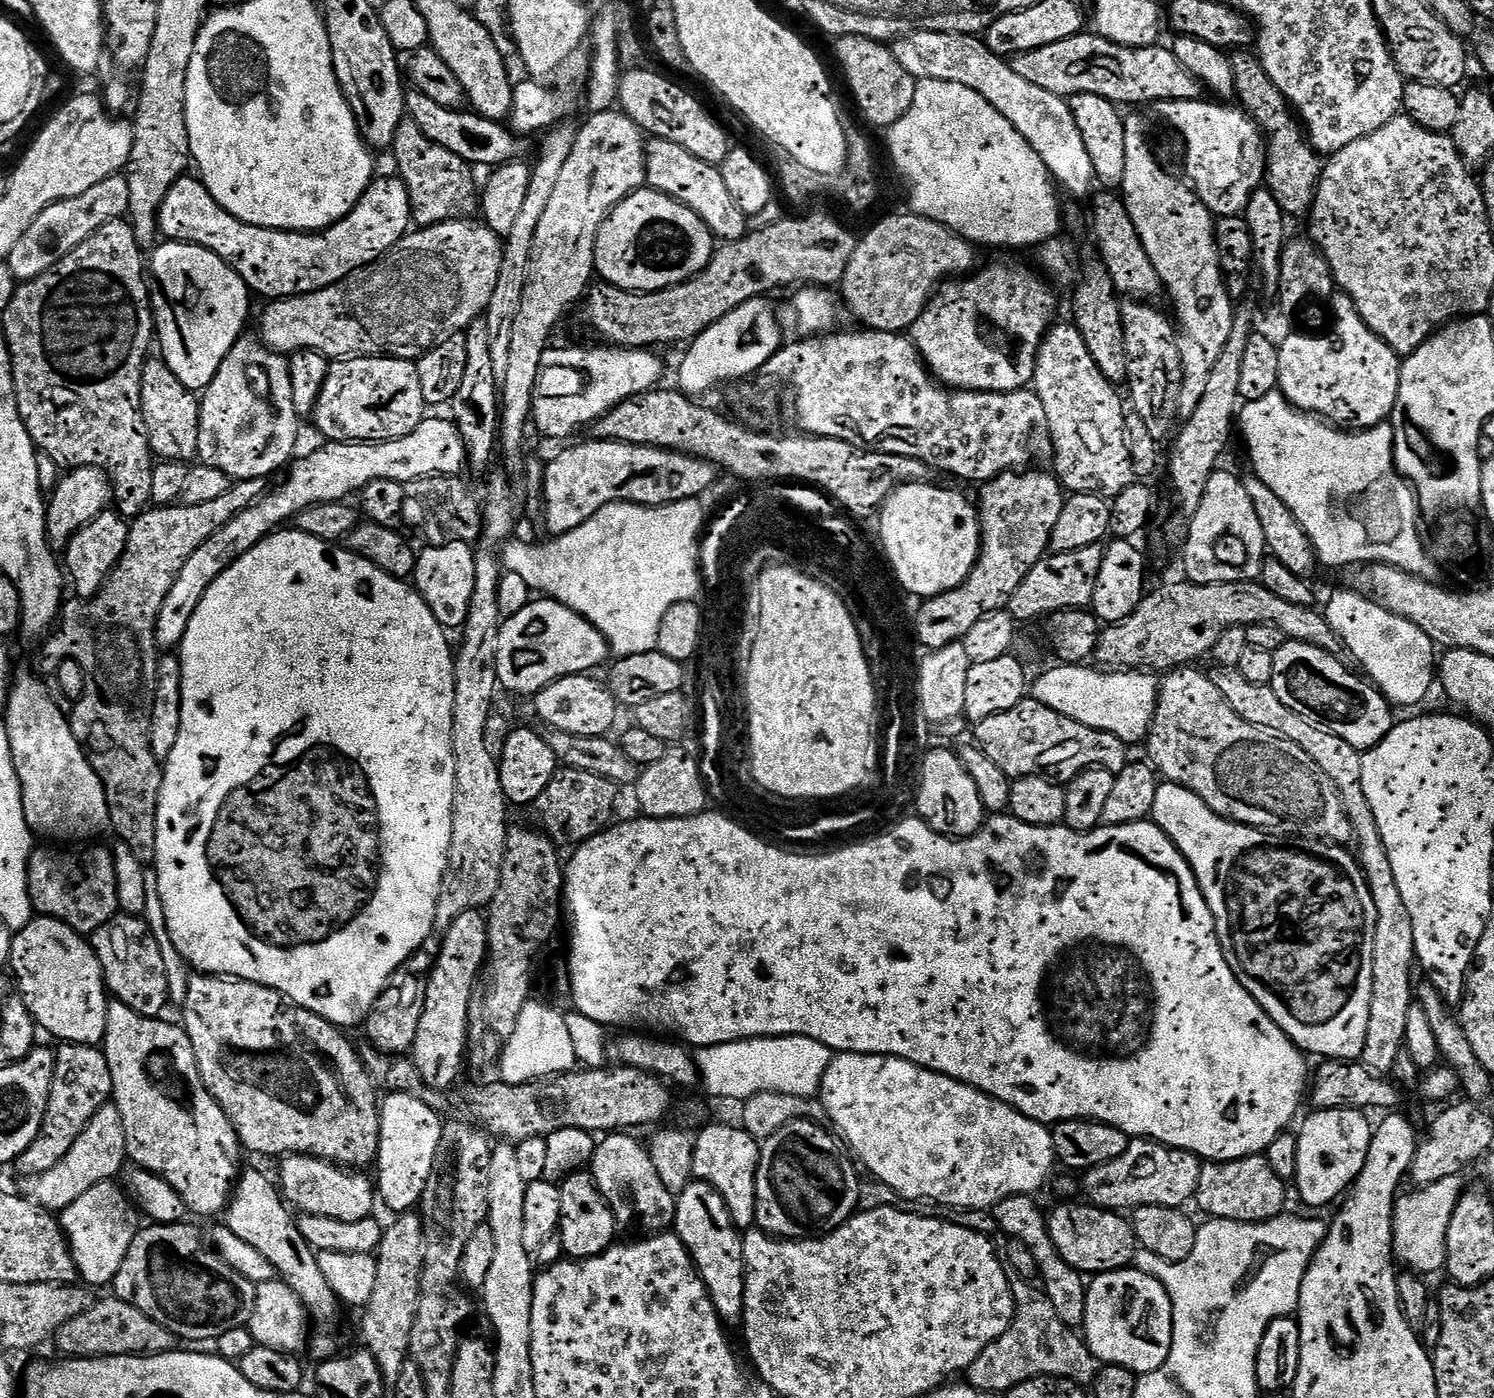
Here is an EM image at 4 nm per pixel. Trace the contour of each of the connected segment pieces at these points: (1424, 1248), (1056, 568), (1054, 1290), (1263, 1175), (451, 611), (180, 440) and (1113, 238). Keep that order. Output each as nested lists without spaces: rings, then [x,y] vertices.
[[[1460,1176],[1442,1178],[1442,1182],[1417,1187],[1412,1190],[1416,1192],[1409,1196],[1401,1195],[1397,1199],[1392,1219],[1392,1247],[1395,1259],[1401,1265],[1404,1263],[1405,1269],[1417,1274],[1429,1274],[1444,1268],[1446,1230],[1450,1226],[1454,1206],[1466,1188],[1462,1181]]]
[[[1095,544],[1073,552],[1045,555],[1030,570],[1030,574],[1022,578],[1022,586],[1014,590],[1006,611],[1013,620],[1023,622],[1036,619],[1039,621],[1067,608],[1087,609],[1092,603],[1095,579],[1098,578],[1099,567],[1102,566],[1104,551],[1100,544]]]
[[[1011,1196],[998,1202],[994,1209],[997,1229],[1001,1233],[1004,1231],[1008,1240],[1020,1240],[1022,1246],[1026,1246],[1026,1250],[1034,1254],[1039,1283],[1048,1296],[1050,1306],[1054,1306],[1054,1311],[1057,1312],[1058,1318],[1062,1318],[1064,1325],[1073,1330],[1083,1329],[1088,1284],[1082,1273],[1074,1270],[1074,1266],[1070,1266],[1070,1262],[1066,1262],[1066,1258],[1062,1258],[1054,1250],[1054,1242],[1050,1242],[1045,1213],[1043,1211],[1040,1213],[1040,1208],[1034,1201],[1032,1196]]]
[[[1267,1155],[1247,1156],[1237,1160],[1226,1160],[1223,1162],[1208,1162],[1201,1167],[1198,1174],[1198,1186],[1194,1204],[1197,1204],[1205,1213],[1205,1217],[1214,1220],[1233,1220],[1243,1224],[1262,1224],[1265,1220],[1272,1220],[1275,1216],[1285,1211],[1284,1203],[1288,1200],[1286,1182],[1270,1170],[1270,1162]]]
[[[466,542],[433,543],[428,547],[432,548],[426,549],[425,552],[421,551],[417,555],[414,587],[444,629],[463,629],[466,618],[470,614],[470,602],[474,598],[477,553],[472,553],[473,545]]]
[[[149,358],[144,361],[142,370],[142,414],[148,431],[148,441],[152,447],[153,457],[160,460],[195,461],[198,457],[198,430],[200,429],[201,397],[182,382],[178,382],[178,374],[170,370],[170,366],[162,358]]]
[[[1100,190],[1091,197],[1091,202],[1090,232],[1092,228],[1093,234],[1096,235],[1096,244],[1100,247],[1099,259],[1102,261],[1102,267],[1110,274],[1117,293],[1136,302],[1148,302],[1153,299],[1151,296],[1161,295],[1160,279],[1138,238],[1138,230],[1134,230],[1134,222],[1130,222],[1130,214],[1123,199],[1115,191]]]

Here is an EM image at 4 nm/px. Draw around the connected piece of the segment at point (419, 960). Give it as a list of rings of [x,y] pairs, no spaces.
[[[428,950],[415,952],[388,979],[384,992],[374,1002],[370,1014],[362,1025],[362,1031],[368,1035],[367,1043],[376,1048],[383,1056],[407,1057],[414,1046],[414,1038],[418,1038],[418,1022],[422,1022],[422,1010],[426,1006],[426,990],[428,989],[428,973],[432,971],[433,953]]]

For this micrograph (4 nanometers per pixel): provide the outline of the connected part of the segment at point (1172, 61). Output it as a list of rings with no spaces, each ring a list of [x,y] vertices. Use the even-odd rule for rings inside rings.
[[[1084,30],[1077,36],[1019,53],[1011,57],[1010,63],[1019,77],[1065,98],[1078,94],[1098,94],[1117,106],[1153,106],[1160,102],[1201,99],[1206,92],[1204,87],[1190,74],[1190,70],[1186,70],[1186,66],[1182,66],[1182,62],[1178,62],[1171,47],[1160,47],[1127,48],[1110,42],[1105,36]]]

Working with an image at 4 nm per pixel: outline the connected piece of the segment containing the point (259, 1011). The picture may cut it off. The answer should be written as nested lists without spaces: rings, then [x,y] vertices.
[[[192,974],[188,978],[188,990],[182,1005],[184,1020],[182,1027],[190,1038],[190,1046],[194,1046],[194,1058],[198,1070],[202,1074],[202,1082],[206,1082],[206,1090],[222,1106],[226,1118],[234,1126],[241,1145],[260,1156],[283,1157],[285,1154],[297,1156],[316,1156],[319,1160],[329,1160],[331,1164],[341,1165],[349,1170],[364,1170],[364,1167],[375,1165],[376,1155],[380,1149],[380,1106],[381,1101],[376,1100],[377,1085],[368,1073],[368,1067],[360,1058],[357,1045],[347,1040],[345,1033],[337,1025],[323,1020],[305,1008],[297,1008],[285,1000],[273,988],[261,984],[252,984],[249,980],[237,980],[223,976],[209,976],[207,974]]]

